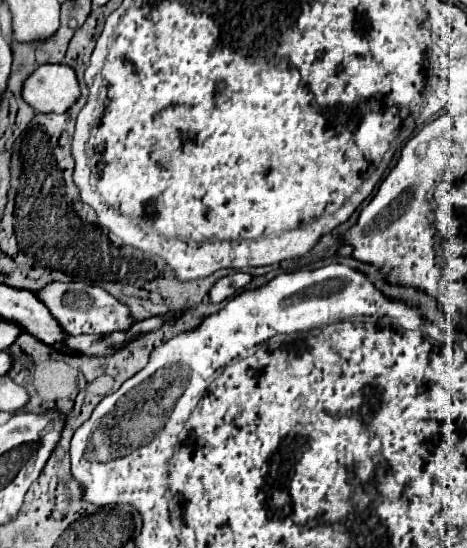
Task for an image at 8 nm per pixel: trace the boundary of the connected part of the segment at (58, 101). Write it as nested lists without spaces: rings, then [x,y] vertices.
[[[68,65],[38,67],[24,83],[24,101],[40,113],[66,113],[80,99],[80,85]]]

